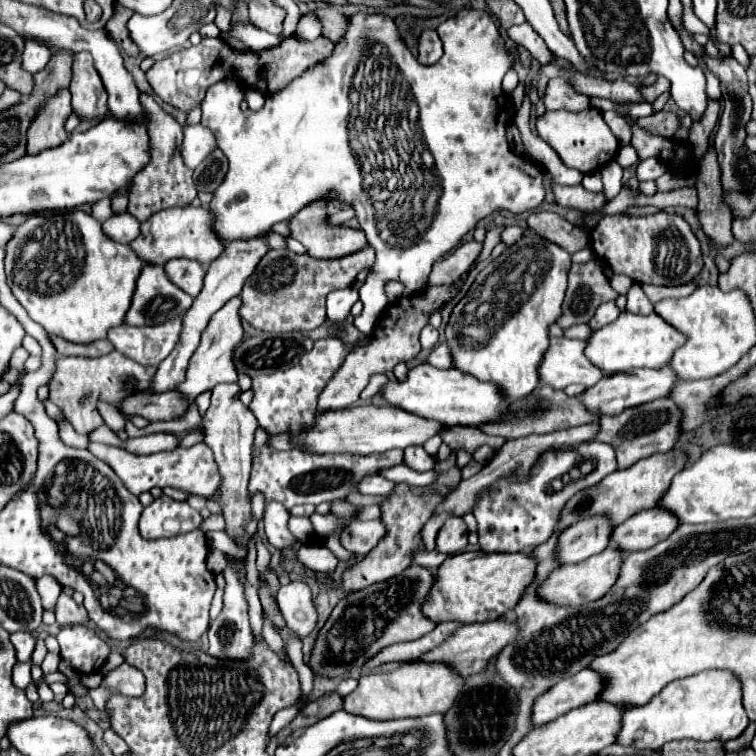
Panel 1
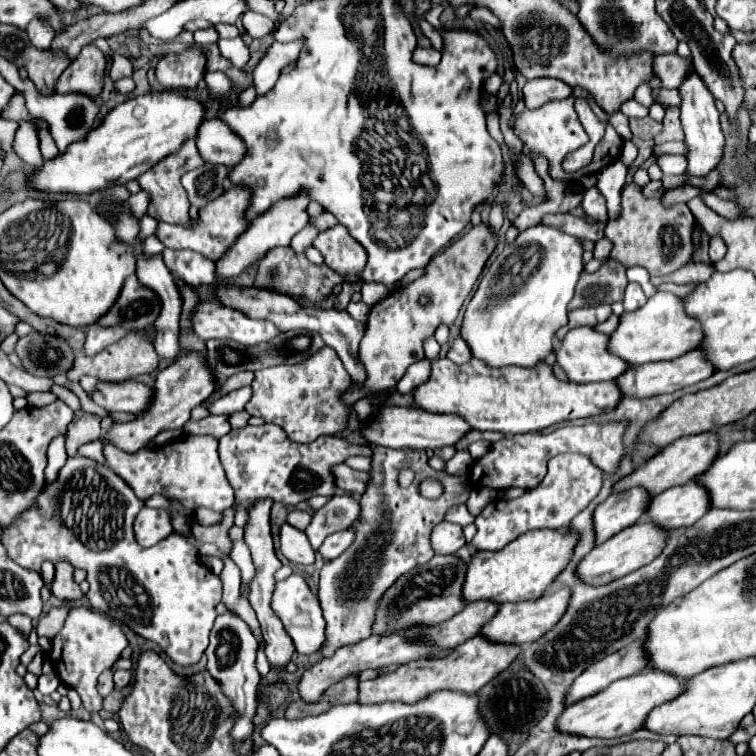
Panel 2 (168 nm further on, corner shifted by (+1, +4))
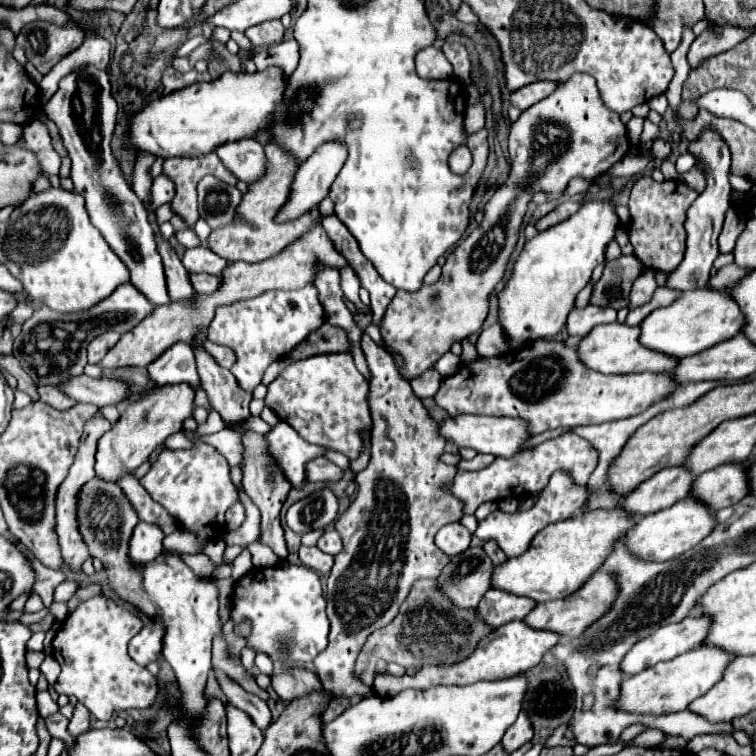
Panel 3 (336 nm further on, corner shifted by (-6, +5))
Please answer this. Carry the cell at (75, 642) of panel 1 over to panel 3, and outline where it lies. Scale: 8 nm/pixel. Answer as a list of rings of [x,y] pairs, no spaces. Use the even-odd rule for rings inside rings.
[[[107,595],[83,601],[67,615],[53,639],[53,657],[61,665],[61,675],[53,685],[55,691],[77,697],[77,701],[101,721],[109,721],[119,711],[155,705],[159,693],[157,677],[127,655],[127,643],[141,627],[143,619],[123,601]]]

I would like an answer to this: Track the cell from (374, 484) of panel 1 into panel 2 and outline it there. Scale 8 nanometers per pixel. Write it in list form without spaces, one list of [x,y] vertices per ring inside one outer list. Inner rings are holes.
[[[338,464],[338,468],[336,468],[336,486],[342,492],[362,494],[366,490],[366,484],[368,484],[368,472],[360,472],[360,470],[354,470],[346,464]]]

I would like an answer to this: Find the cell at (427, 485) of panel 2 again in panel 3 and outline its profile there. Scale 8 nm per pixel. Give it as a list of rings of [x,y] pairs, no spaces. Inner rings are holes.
[[[573,431],[545,441],[531,451],[531,455],[515,455],[515,459],[495,459],[489,467],[481,471],[457,471],[455,481],[453,481],[453,495],[463,501],[463,513],[473,515],[475,509],[485,503],[485,501],[499,501],[505,497],[515,497],[515,495],[533,495],[539,493],[547,483],[549,477],[555,471],[567,471],[577,485],[585,485],[589,481],[589,475],[593,473],[597,465],[597,455],[593,447]]]

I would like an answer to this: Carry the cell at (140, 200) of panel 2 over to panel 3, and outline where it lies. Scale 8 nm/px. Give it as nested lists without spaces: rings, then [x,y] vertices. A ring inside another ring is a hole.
[[[161,174],[155,181],[153,181],[153,187],[151,187],[151,201],[153,201],[153,207],[157,209],[159,205],[171,201],[175,197],[175,183],[167,177],[167,175]]]

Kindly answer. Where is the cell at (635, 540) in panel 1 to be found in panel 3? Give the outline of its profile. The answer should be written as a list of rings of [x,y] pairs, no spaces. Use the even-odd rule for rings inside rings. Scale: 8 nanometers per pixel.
[[[747,461],[743,463],[725,463],[711,471],[699,475],[693,483],[691,495],[711,509],[723,509],[735,505],[749,493]]]

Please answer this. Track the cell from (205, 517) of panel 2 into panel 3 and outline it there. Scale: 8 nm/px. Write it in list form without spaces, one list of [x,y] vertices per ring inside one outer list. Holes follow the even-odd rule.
[[[244,548],[240,555],[234,559],[231,568],[234,581],[238,581],[243,575],[254,569],[252,556],[248,549]]]

